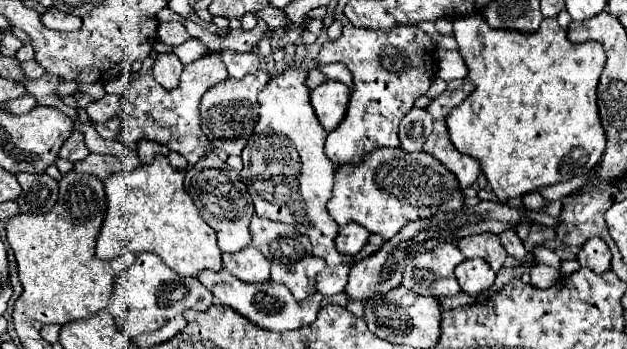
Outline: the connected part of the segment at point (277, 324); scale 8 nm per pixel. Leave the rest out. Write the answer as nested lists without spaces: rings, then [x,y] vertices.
[[[225,269],[201,271],[197,279],[213,293],[215,303],[233,307],[241,315],[249,317],[255,325],[259,325],[263,329],[269,329],[269,331],[289,331],[289,329],[299,329],[303,325],[313,323],[315,317],[317,317],[317,311],[321,309],[321,301],[323,301],[323,295],[315,293],[315,295],[311,295],[311,299],[305,299],[303,303],[297,303],[293,299],[293,295],[287,291],[287,287],[275,285],[271,281],[243,283],[237,277],[233,277],[231,273],[227,273]]]

